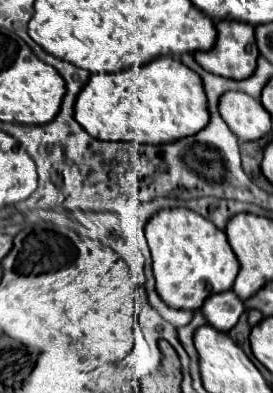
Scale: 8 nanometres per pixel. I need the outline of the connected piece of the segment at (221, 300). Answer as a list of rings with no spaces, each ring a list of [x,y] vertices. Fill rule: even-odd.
[[[229,290],[207,298],[201,312],[213,328],[217,328],[219,332],[229,332],[245,312],[245,304],[243,300],[239,300],[239,296],[235,296],[233,290]]]

